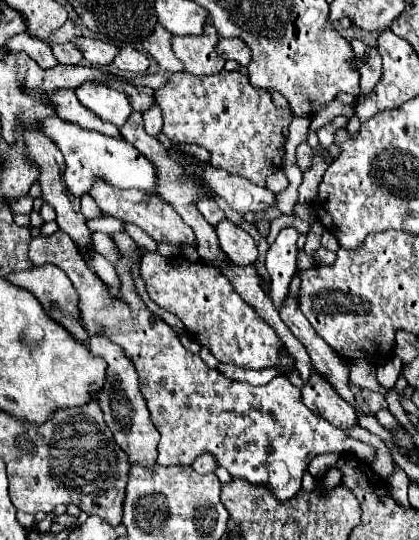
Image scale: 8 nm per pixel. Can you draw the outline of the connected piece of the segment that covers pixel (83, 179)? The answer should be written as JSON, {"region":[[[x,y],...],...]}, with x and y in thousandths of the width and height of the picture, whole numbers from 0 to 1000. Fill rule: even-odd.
{"region":[[[124,215],[110,226],[100,226],[100,241],[138,267],[138,274],[153,285],[158,296],[153,333],[177,363],[210,359],[229,330],[243,330],[248,337],[277,348],[334,348],[334,352],[363,348],[363,356],[377,352],[372,307],[339,281],[291,281],[291,256],[253,256],[239,244],[220,244],[191,237],[186,230],[153,226],[138,215]]]}

